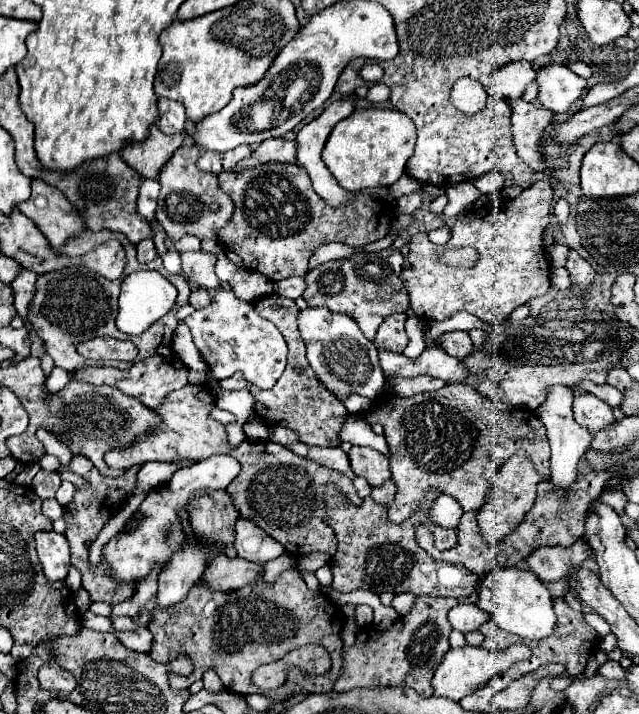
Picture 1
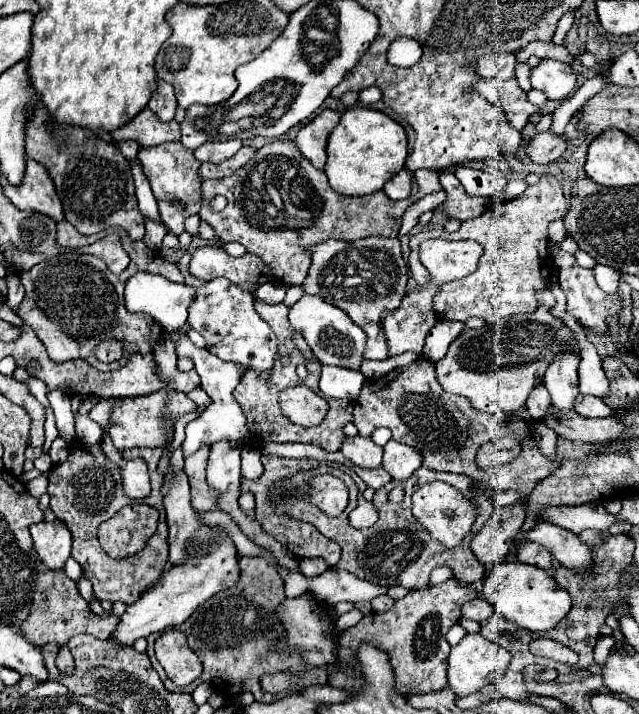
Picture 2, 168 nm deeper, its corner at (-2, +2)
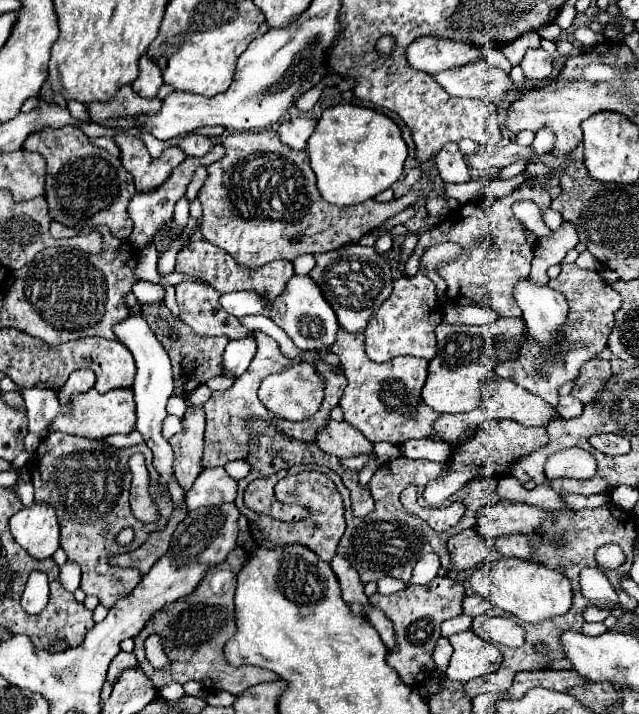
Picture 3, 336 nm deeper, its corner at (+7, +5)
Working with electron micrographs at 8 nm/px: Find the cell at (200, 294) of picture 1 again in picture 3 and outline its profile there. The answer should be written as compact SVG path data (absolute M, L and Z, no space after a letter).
M136 282L132 292L136 294L138 302L140 304L156 304L156 302L162 302L164 300L164 288L160 284L154 284L154 282Z

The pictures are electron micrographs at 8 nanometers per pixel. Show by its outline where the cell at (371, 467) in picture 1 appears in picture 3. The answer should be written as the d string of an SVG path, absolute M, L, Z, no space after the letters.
M330 420L324 428L316 434L316 444L322 452L338 456L338 458L350 458L358 454L372 454L372 442L354 426L350 426L346 420Z

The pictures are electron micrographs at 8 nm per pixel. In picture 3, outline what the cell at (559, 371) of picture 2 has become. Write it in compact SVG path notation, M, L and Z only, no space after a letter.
M524 278L516 282L514 298L524 312L522 318L528 332L540 344L562 340L558 336L558 330L566 322L568 302L560 292L552 290L548 284L538 284L530 278Z

